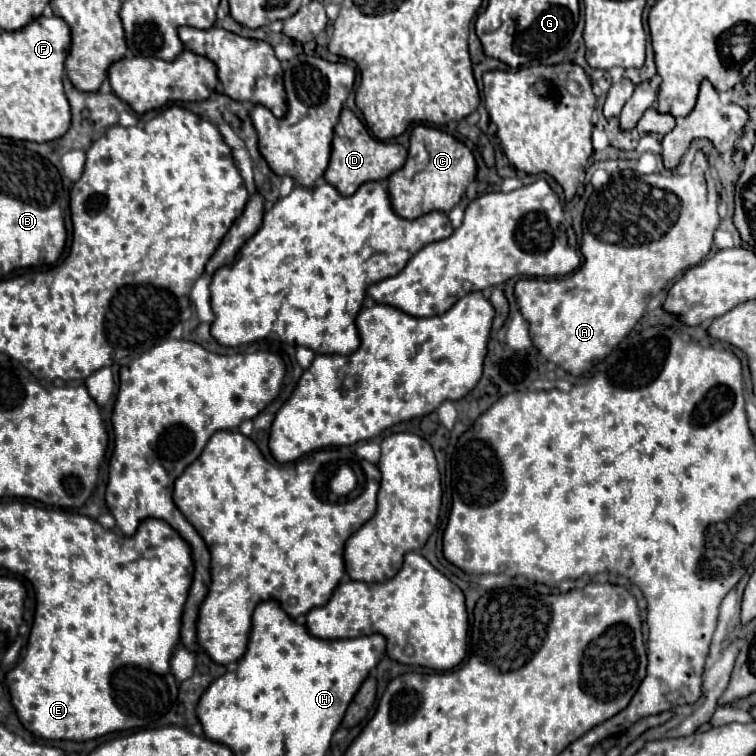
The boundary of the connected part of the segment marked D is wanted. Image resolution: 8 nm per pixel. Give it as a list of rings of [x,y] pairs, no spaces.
[[[347,107],[341,111],[339,123],[335,127],[335,139],[333,139],[333,151],[329,167],[323,175],[327,183],[331,183],[341,195],[353,195],[365,181],[385,181],[391,173],[399,171],[407,161],[409,151],[396,142],[383,142],[371,137],[363,123],[357,119],[353,111]]]

